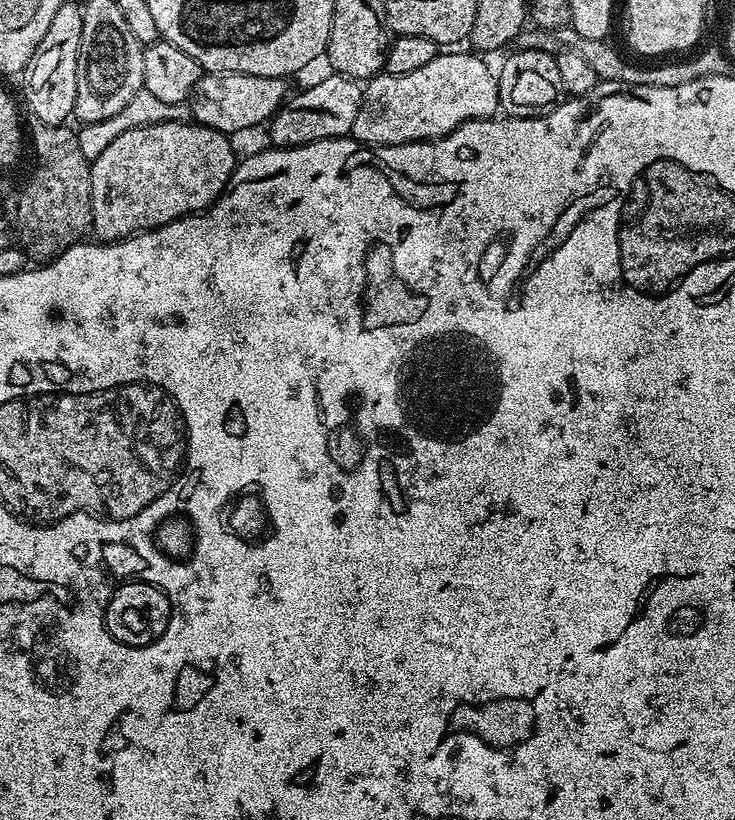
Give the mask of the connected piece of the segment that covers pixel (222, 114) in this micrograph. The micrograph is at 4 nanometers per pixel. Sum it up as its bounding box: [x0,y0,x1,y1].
[190,72,290,134]

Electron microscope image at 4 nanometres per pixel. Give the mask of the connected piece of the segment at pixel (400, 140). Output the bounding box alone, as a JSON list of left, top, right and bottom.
[351,50,500,148]

